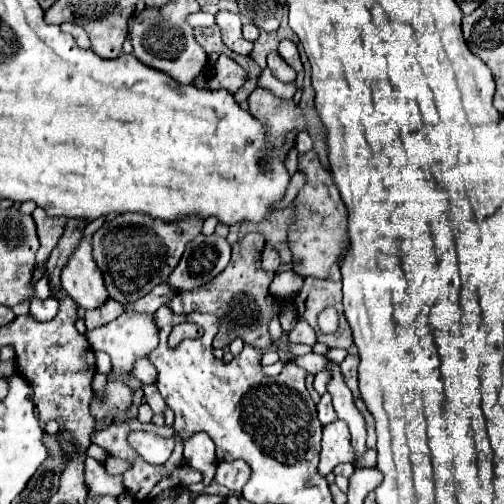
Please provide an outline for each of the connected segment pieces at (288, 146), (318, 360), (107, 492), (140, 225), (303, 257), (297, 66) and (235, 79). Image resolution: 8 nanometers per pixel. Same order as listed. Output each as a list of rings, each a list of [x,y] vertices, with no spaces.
[[[256,88],[248,98],[250,114],[268,124],[268,144],[278,148],[280,158],[294,148],[296,136],[306,130],[302,108],[294,100],[274,96],[266,88]]]
[[[306,354],[306,356],[300,356],[300,358],[296,358],[294,360],[298,366],[304,366],[304,370],[308,370],[310,374],[318,374],[318,372],[322,372],[322,370],[328,370],[328,366],[330,366],[330,360],[326,358],[326,356],[322,356],[322,354]]]
[[[86,454],[84,458],[86,466],[86,486],[88,486],[88,496],[120,496],[124,486],[120,476],[110,476],[100,462],[90,458]]]
[[[122,214],[112,222],[106,222],[92,236],[92,254],[98,268],[104,274],[104,282],[110,298],[118,302],[134,302],[136,298],[148,294],[154,286],[162,284],[164,278],[178,266],[184,248],[190,240],[194,240],[202,230],[202,222],[198,218],[190,218],[180,222],[180,226],[168,226],[156,218],[148,218],[146,214]]]
[[[316,152],[298,156],[298,168],[306,172],[308,182],[296,196],[298,222],[290,226],[288,244],[294,254],[294,272],[300,276],[320,276],[324,280],[340,282],[340,260],[348,250],[348,212],[338,194],[332,176],[322,168]]]
[[[282,40],[280,46],[278,46],[278,54],[296,70],[300,72],[302,70],[302,62],[300,62],[300,56],[298,56],[298,50],[296,50],[296,44],[292,40]]]
[[[220,54],[218,60],[214,60],[210,64],[210,74],[208,74],[206,86],[208,88],[226,88],[232,94],[236,94],[236,90],[242,88],[246,80],[248,80],[246,70],[240,64],[236,64],[232,58]]]

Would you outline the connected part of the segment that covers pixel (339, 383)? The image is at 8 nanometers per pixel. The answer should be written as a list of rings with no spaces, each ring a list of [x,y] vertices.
[[[338,364],[330,366],[332,372],[332,380],[328,384],[328,394],[334,400],[334,410],[338,414],[340,420],[344,420],[350,428],[352,434],[352,448],[356,454],[356,460],[360,460],[366,454],[366,422],[362,412],[356,408],[352,392],[348,390],[348,386],[344,386],[344,380],[340,378],[340,370]]]

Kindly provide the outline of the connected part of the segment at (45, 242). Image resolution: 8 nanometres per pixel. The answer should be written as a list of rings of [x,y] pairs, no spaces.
[[[40,208],[34,210],[32,218],[34,218],[34,222],[36,222],[38,238],[40,238],[40,250],[38,250],[38,254],[36,254],[36,268],[40,268],[40,266],[48,260],[50,252],[56,248],[62,232],[64,232],[64,222],[66,222],[66,218],[48,218],[48,216],[44,214],[44,210],[40,210]]]

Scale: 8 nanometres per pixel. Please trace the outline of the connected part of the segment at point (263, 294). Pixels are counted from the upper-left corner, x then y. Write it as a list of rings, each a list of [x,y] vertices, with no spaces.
[[[258,232],[246,234],[232,246],[232,260],[222,270],[222,274],[212,278],[212,282],[208,282],[208,286],[202,286],[200,290],[192,290],[188,294],[176,294],[168,306],[176,314],[208,312],[220,318],[224,324],[224,340],[222,344],[214,344],[214,348],[226,348],[236,338],[242,338],[244,344],[250,344],[258,350],[270,348],[272,338],[268,334],[268,324],[274,316],[282,314],[284,302],[278,302],[268,290],[272,274],[260,268],[262,250],[264,250],[264,236]]]

